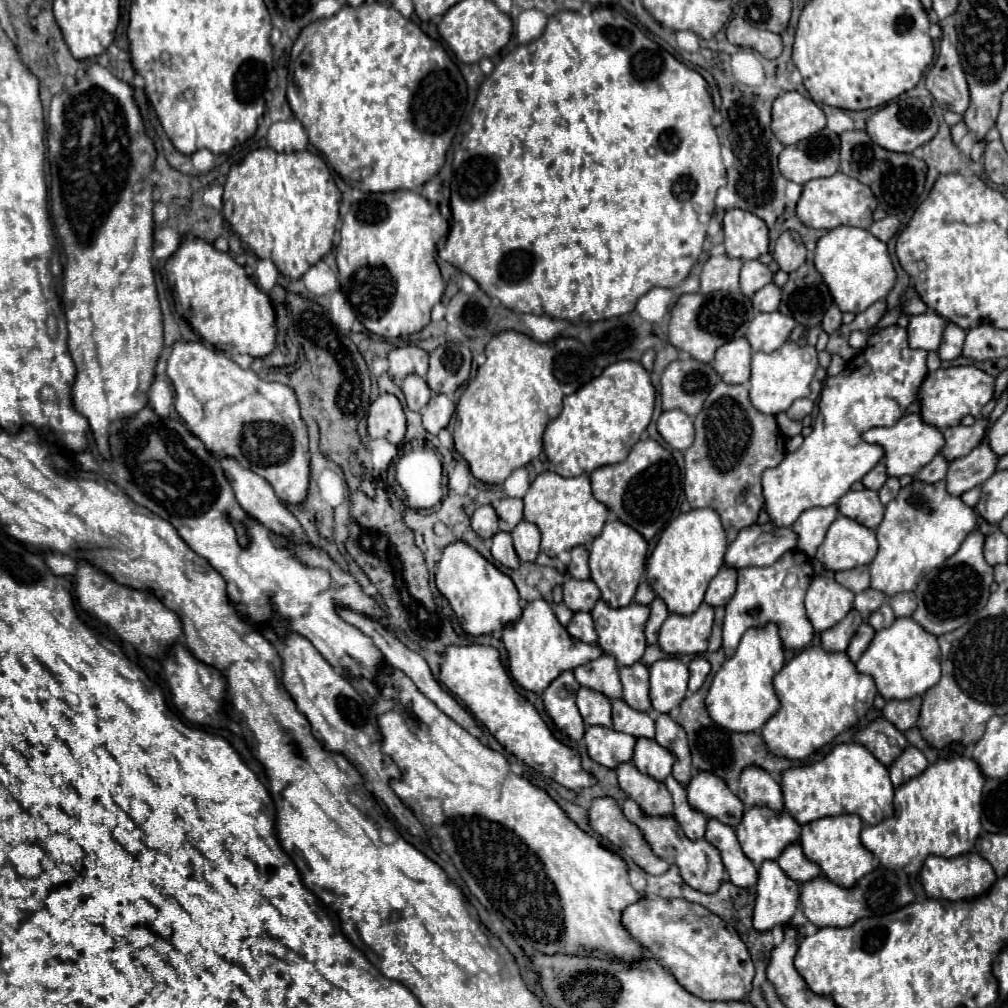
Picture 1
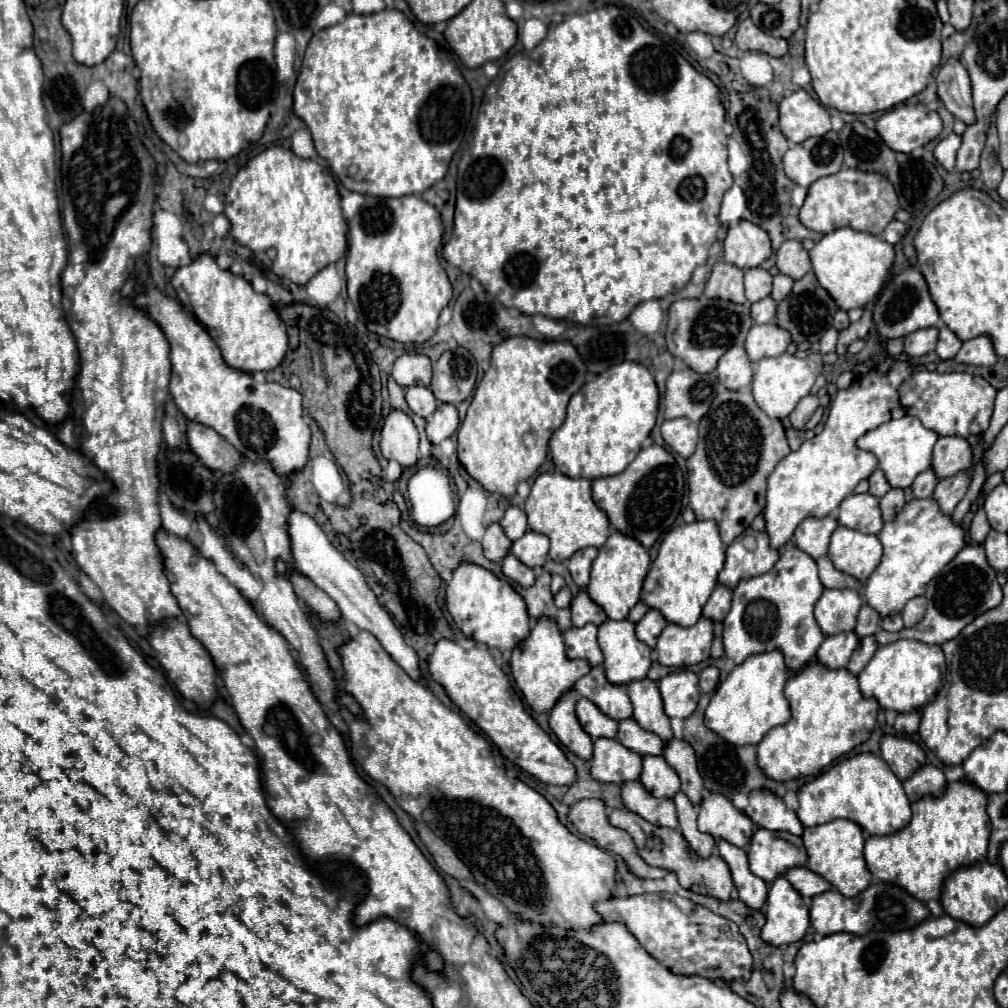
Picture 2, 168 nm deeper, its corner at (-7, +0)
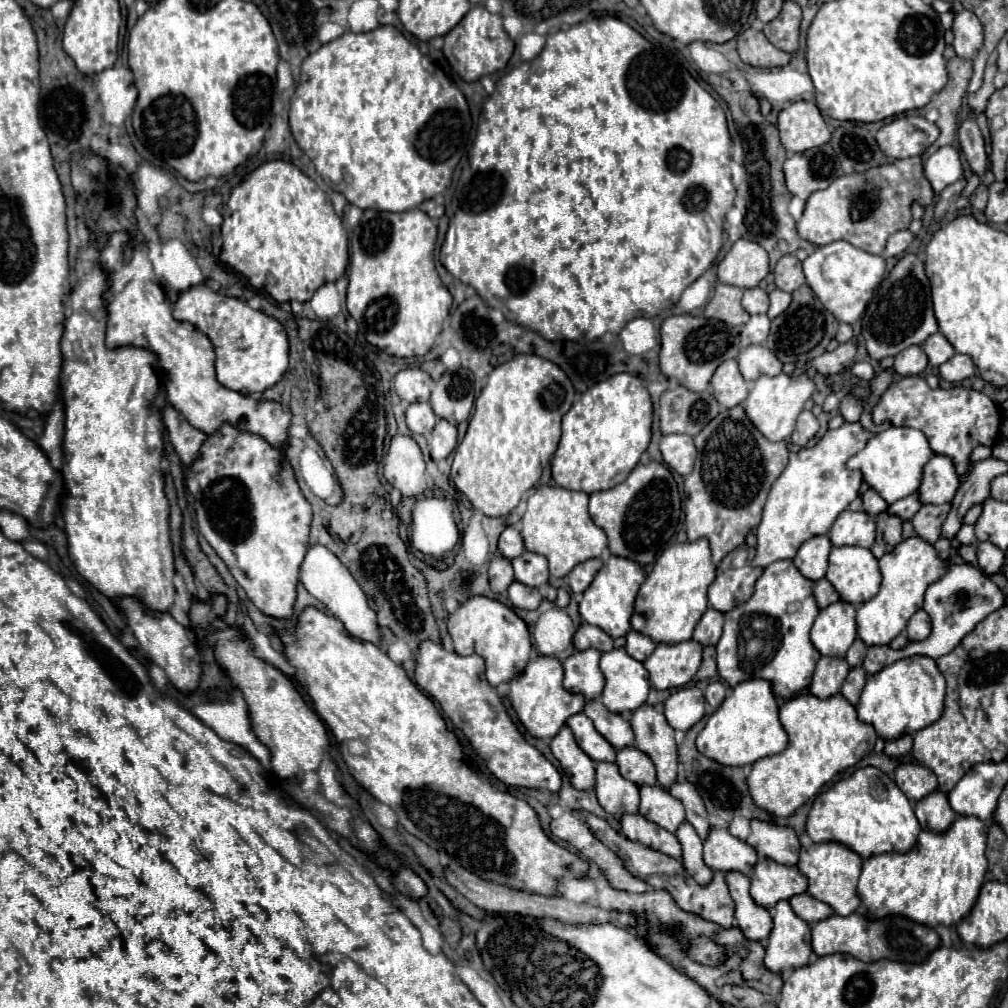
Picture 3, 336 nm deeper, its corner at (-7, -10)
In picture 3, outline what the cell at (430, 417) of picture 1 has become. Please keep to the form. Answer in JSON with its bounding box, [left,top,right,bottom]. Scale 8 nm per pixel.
[428,419,458,461]

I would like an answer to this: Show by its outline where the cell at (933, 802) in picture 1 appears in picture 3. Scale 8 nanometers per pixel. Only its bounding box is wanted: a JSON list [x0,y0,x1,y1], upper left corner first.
[858,815,986,927]

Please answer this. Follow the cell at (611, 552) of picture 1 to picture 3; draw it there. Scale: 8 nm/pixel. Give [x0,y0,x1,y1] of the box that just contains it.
[580,555,646,639]

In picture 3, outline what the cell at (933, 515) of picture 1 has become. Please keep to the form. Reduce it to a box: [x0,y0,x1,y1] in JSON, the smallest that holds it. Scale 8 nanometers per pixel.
[856,533,950,645]

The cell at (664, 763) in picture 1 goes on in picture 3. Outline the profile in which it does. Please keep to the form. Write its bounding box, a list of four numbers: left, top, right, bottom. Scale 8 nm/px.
[640,785,684,831]

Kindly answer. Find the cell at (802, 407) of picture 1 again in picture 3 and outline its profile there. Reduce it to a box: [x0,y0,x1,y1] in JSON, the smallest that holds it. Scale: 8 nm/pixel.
[792,411,818,447]

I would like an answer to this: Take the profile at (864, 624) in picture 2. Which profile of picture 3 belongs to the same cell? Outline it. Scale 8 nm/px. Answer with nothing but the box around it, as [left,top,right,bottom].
[846,639,868,667]

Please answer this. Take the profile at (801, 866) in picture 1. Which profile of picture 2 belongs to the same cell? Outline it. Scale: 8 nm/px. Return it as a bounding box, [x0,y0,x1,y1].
[786,867,832,899]

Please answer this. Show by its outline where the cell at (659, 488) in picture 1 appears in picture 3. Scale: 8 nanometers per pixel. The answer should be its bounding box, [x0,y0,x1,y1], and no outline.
[590,461,680,565]

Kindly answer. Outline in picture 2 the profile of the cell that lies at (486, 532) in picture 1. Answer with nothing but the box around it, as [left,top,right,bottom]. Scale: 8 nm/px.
[482,523,512,563]

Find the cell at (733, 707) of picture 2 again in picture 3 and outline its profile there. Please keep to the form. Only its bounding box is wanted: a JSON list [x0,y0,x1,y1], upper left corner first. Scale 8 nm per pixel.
[696,679,788,767]

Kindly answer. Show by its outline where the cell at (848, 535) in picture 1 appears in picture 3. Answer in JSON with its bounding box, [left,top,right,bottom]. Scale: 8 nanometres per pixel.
[826,547,882,605]

